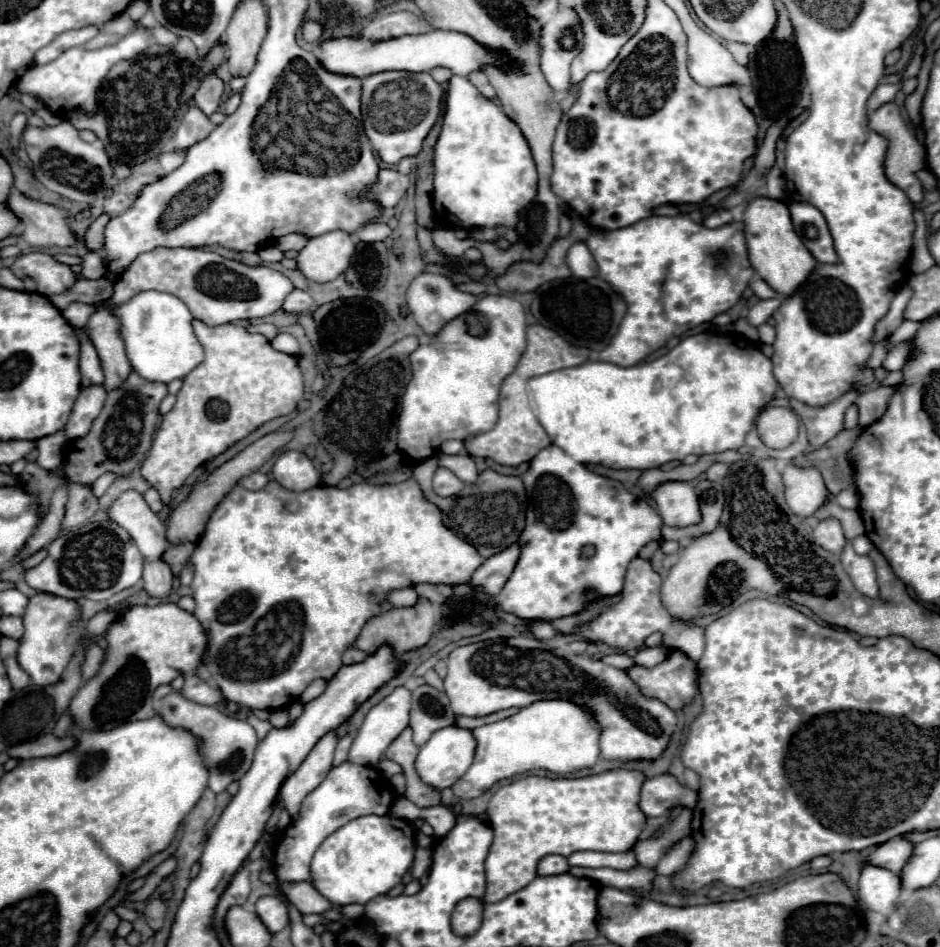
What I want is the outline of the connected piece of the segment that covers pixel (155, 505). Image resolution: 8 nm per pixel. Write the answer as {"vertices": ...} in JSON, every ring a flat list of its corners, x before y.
{"vertices":[[150,487,150,489,144,493,144,501,148,503,148,507,150,507,154,513,158,513,158,511,162,509,162,501,160,501,160,495,158,495,158,491,156,491,154,487]]}

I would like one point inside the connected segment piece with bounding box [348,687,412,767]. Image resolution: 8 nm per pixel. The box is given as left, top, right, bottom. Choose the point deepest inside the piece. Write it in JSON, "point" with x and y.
{"point":[385,721]}

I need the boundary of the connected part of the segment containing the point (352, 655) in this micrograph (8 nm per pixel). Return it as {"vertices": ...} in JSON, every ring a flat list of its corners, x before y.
{"vertices":[[354,647,346,649,346,653,342,655,342,665,354,665,354,663,362,663,368,655,364,651,358,651]]}

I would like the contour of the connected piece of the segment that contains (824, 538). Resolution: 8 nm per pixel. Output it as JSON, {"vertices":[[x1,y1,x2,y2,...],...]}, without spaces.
{"vertices":[[826,519,820,521,814,527,814,543,826,551,832,553,842,553,842,549,846,547,846,537,842,533,842,527,836,519]]}

